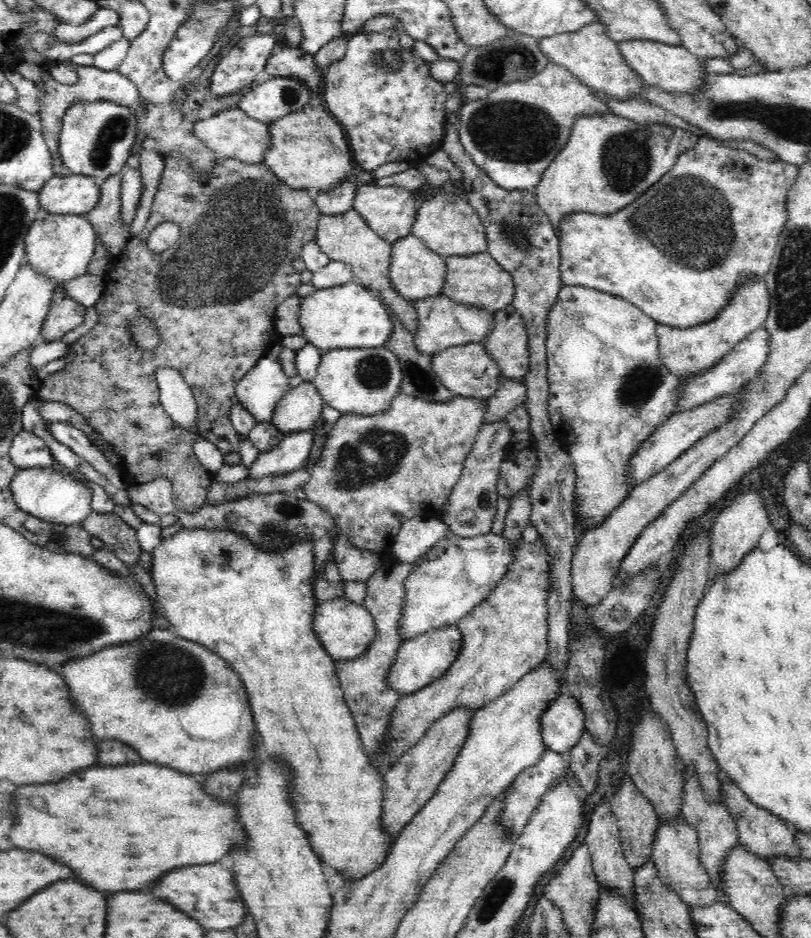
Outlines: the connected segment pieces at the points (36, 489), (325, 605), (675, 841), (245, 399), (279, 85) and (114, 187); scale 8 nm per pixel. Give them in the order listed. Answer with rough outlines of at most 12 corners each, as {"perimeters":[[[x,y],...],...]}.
{"perimeters":[[[17,469],[9,489],[44,522],[81,524],[92,487],[66,471]],[[318,603],[314,634],[335,661],[359,657],[375,639],[361,604]],[[688,821],[659,822],[651,859],[691,907],[718,901]],[[278,339],[237,382],[240,404],[271,421],[290,389]],[[266,77],[238,108],[269,123],[302,110],[311,89],[299,78]],[[121,172],[99,186],[84,215],[97,242],[118,256],[132,237],[120,219]]]}

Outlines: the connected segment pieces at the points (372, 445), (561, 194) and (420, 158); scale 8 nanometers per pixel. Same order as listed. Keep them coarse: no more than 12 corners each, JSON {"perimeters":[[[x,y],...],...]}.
{"perimeters":[[[487,402],[341,413],[303,486],[355,547],[442,512]],[[578,115],[532,190],[558,238],[616,214],[699,140],[664,123]],[[398,31],[323,69],[359,169],[444,144],[444,83]]]}

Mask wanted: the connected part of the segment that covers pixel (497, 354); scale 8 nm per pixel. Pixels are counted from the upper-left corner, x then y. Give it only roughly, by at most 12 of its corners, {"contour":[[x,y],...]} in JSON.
{"contour":[[511,304],[479,343],[502,376],[524,381],[525,322]]}

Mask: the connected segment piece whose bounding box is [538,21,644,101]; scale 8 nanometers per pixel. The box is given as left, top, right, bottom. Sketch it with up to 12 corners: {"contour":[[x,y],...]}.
{"contour":[[600,21],[542,37],[549,62],[616,100],[644,80]]}

